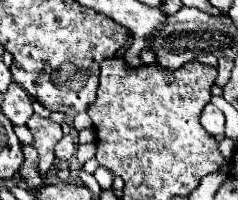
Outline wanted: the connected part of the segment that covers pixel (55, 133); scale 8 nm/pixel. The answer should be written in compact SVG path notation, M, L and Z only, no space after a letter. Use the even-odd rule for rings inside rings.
M34 114L28 120L26 126L30 128L30 132L36 138L34 140L34 148L38 150L38 156L40 156L40 172L46 174L54 166L54 160L56 160L54 146L64 136L62 128L60 128L60 124L52 122L50 118L42 118L38 114Z

